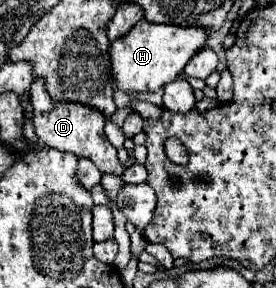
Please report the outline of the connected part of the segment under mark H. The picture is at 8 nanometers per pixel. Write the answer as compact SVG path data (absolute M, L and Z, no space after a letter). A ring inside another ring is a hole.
M141 20L131 28L129 34L115 40L109 48L113 80L121 90L159 90L165 84L179 78L185 64L195 56L195 52L205 48L207 38L207 28L183 28L173 24L153 24Z

